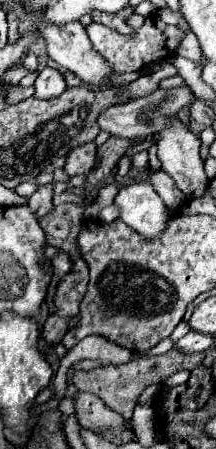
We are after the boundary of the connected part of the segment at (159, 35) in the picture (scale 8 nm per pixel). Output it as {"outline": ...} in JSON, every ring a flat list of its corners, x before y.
{"outline":[[149,16,145,20,145,26,141,26,133,38,121,36,121,34,113,32,111,28,105,28,105,26,97,24,97,22,93,22,91,26,87,26,87,36,89,36,93,48,97,52,101,52,109,60,109,64,113,66,113,70,119,72,119,74,123,74,123,72,141,70,143,66,149,66,151,62,155,62,159,58,169,58,171,54,175,54,175,50,177,50,179,40,181,40,183,34,175,26,163,24,159,20,159,16]]}

